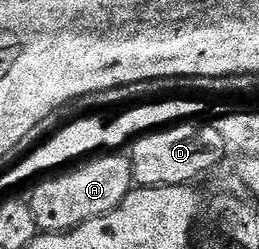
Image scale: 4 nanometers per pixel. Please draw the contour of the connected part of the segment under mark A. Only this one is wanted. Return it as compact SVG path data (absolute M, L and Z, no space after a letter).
M116 154L90 160L69 174L41 182L41 186L31 189L29 203L40 233L70 232L72 228L112 212L131 193L132 187L131 161L126 155Z

